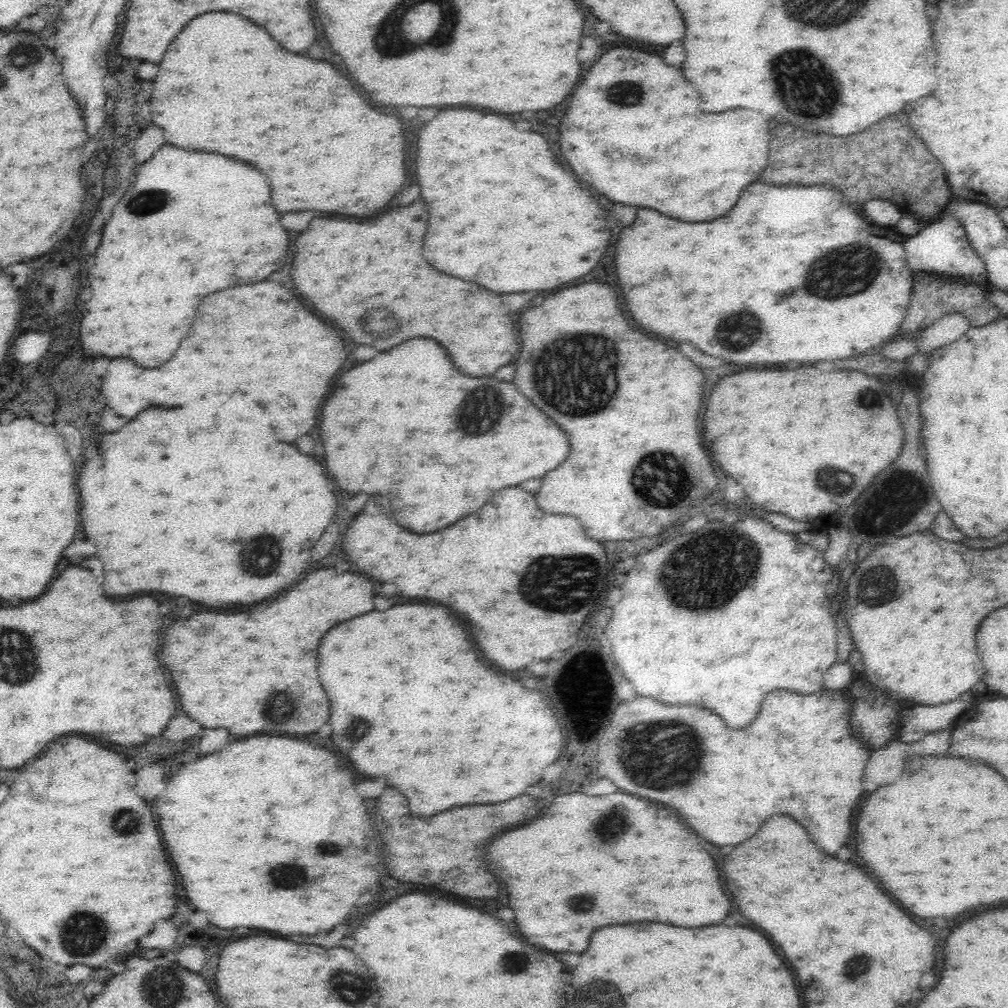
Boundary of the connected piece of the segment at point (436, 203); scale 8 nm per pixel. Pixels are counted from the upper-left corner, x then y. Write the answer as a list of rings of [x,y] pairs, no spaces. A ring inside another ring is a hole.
[[[450,108],[442,110],[434,120],[430,120],[424,128],[420,128],[418,134],[418,154],[416,154],[416,178],[418,186],[422,188],[422,198],[426,202],[430,222],[428,232],[424,238],[424,258],[444,274],[456,276],[466,282],[482,284],[484,288],[498,292],[498,294],[510,294],[510,292],[528,292],[528,290],[550,290],[562,284],[568,284],[576,278],[582,278],[588,274],[606,252],[606,246],[610,242],[610,228],[604,210],[598,206],[598,202],[580,188],[576,182],[576,176],[566,172],[554,158],[548,142],[538,132],[520,132],[514,128],[512,120],[502,118],[498,114],[484,114],[478,110],[460,110]]]

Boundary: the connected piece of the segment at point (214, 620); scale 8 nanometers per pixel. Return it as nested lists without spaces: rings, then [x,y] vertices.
[[[320,568],[310,572],[302,582],[280,592],[268,608],[260,612],[200,612],[192,618],[176,620],[164,632],[160,658],[170,670],[184,712],[204,728],[226,728],[232,736],[260,732],[308,734],[328,722],[328,698],[316,674],[316,650],[320,638],[334,624],[370,610],[374,610],[374,586],[370,580],[350,572],[338,574],[334,568]]]

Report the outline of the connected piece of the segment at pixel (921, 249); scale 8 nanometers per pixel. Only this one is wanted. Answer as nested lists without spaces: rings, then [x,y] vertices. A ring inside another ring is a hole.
[[[946,217],[932,222],[916,235],[905,236],[903,244],[907,264],[913,273],[932,273],[948,279],[960,279],[964,283],[988,282],[988,271],[977,252],[972,248],[965,229],[956,217]]]

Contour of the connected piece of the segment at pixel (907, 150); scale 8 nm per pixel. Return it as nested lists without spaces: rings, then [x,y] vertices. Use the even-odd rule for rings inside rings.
[[[904,114],[880,120],[868,132],[856,136],[836,138],[826,134],[810,134],[796,130],[788,124],[774,128],[770,142],[770,160],[766,170],[758,176],[760,182],[768,184],[832,184],[846,192],[846,200],[885,199],[898,205],[904,214],[918,215],[921,220],[936,218],[952,199],[952,191],[944,176],[940,162],[928,154],[922,140],[910,130]],[[888,182],[888,184],[886,184]],[[858,194],[858,196],[856,196]]]

